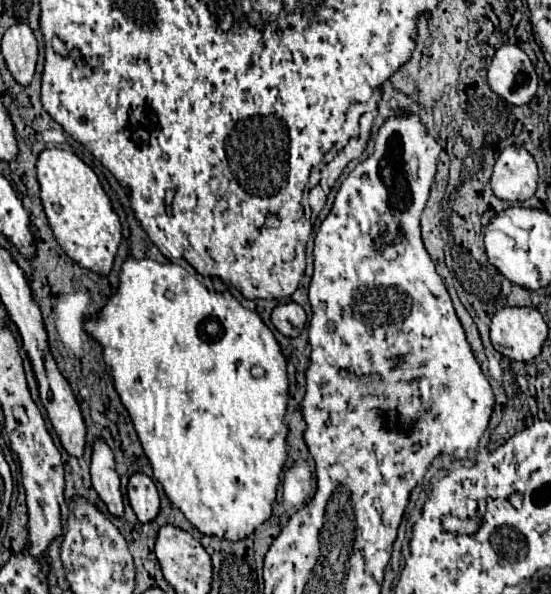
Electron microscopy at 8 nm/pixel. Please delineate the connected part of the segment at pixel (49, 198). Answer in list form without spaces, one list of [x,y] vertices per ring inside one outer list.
[[[44,149],[36,161],[36,175],[42,207],[58,245],[80,267],[108,275],[122,239],[122,229],[96,173],[72,151]]]

